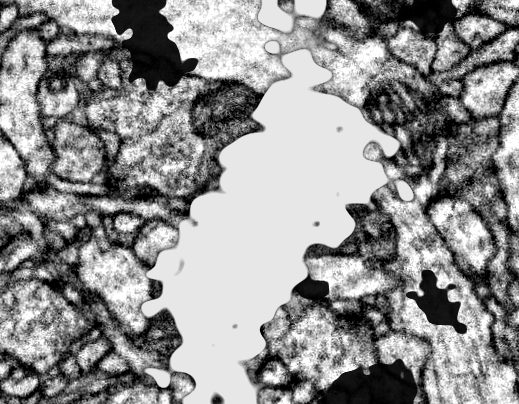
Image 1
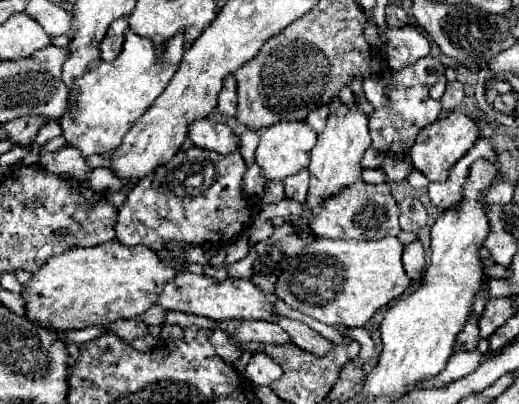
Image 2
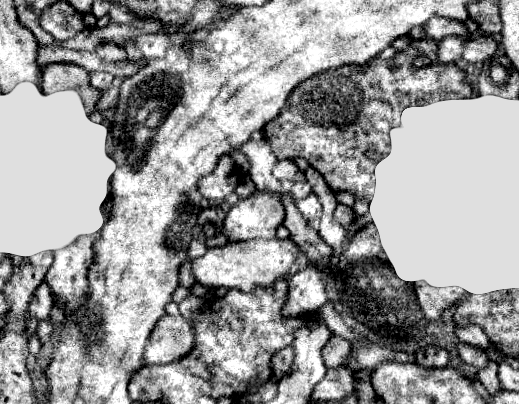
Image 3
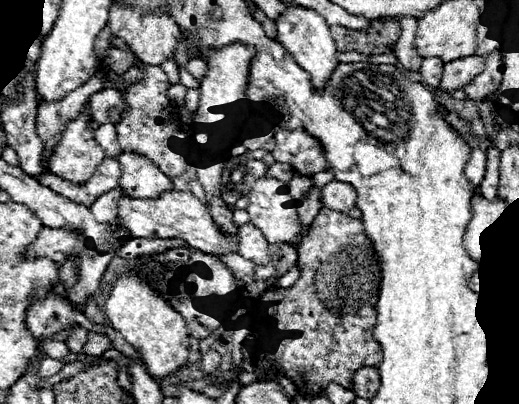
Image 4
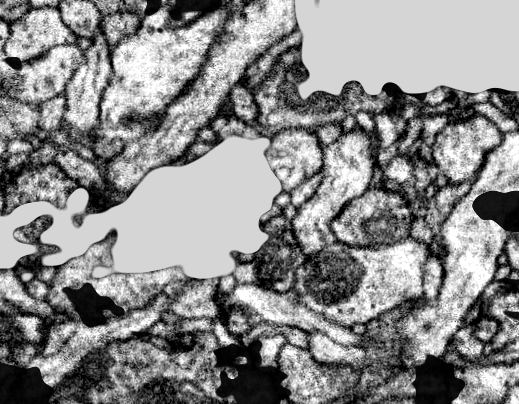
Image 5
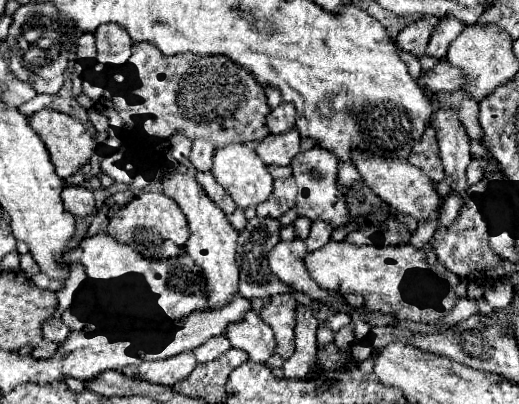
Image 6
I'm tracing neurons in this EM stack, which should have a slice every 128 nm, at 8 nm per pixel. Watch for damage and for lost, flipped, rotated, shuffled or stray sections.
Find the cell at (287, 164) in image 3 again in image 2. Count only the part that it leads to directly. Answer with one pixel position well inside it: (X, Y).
(212, 135)

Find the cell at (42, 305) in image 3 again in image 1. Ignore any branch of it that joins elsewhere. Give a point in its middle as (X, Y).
(518, 291)

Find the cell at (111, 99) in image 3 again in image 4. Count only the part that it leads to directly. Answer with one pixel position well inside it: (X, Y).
(407, 56)

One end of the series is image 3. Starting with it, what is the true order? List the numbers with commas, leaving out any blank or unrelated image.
3, 1, 4, 6, 5, 2

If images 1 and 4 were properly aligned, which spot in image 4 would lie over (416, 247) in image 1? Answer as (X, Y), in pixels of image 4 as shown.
(265, 66)

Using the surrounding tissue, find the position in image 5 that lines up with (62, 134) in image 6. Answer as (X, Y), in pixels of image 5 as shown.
(468, 137)

